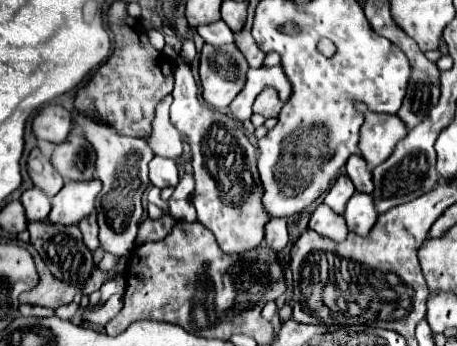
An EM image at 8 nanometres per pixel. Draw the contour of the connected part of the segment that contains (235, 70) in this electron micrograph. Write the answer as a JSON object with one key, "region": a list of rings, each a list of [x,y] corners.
{"region":[[[203,45],[199,63],[203,101],[217,111],[225,111],[245,85],[247,69],[249,65],[235,45]]]}

